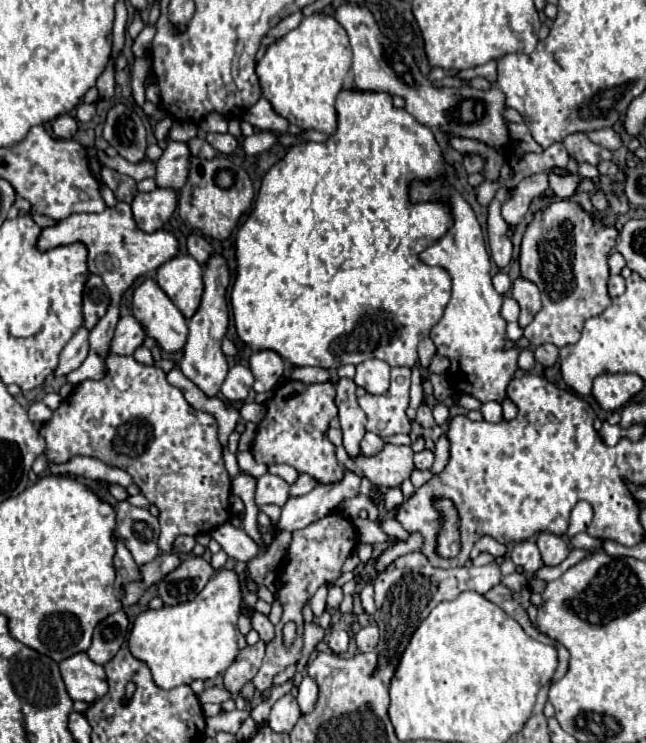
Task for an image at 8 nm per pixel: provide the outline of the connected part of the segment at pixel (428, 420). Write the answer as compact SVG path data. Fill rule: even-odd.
M422 403L422 405L418 407L418 411L416 411L416 419L414 419L414 421L420 423L422 427L432 427L432 425L434 425L434 417L432 417L430 407Z

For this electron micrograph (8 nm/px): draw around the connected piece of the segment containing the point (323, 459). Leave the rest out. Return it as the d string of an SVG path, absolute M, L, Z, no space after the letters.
M298 381L280 383L272 401L266 405L266 417L258 425L258 433L252 445L254 459L264 465L292 465L298 473L312 475L318 483L338 483L344 477L344 467L336 461L334 445L326 437L328 423L332 417L336 417L334 397L336 389L330 381L314 385L302 385Z

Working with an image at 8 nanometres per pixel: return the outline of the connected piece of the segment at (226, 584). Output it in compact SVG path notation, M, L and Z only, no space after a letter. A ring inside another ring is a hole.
M230 569L212 575L206 587L188 603L174 607L142 611L128 637L132 657L144 661L160 689L190 685L194 679L214 679L224 673L238 653L238 617L240 617L240 577Z

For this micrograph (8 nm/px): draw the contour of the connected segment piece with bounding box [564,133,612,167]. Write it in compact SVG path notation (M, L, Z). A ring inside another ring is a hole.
M576 133L576 135L568 135L564 139L564 147L568 151L568 155L580 165L580 163L590 163L590 165L598 165L602 159L612 159L612 153L596 143L592 143L588 139L588 135L584 133Z

